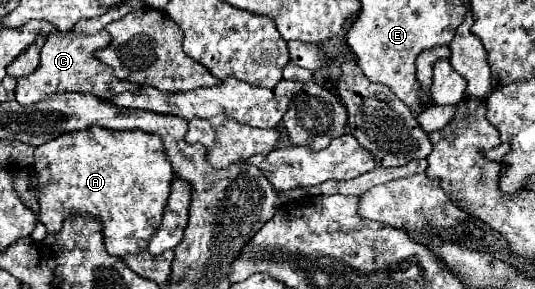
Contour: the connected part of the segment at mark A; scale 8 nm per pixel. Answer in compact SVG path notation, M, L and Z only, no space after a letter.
M93 126L89 130L69 132L69 134L49 140L47 144L41 144L35 150L33 170L41 184L39 218L47 226L47 232L49 234L59 232L65 216L69 216L69 214L79 214L79 212L91 214L103 222L105 248L109 254L113 254L117 258L147 250L153 232L161 224L163 208L167 204L169 186L173 180L173 168L171 168L169 160L165 158L159 136L137 132L137 130L127 130L127 132L105 130L99 126Z

